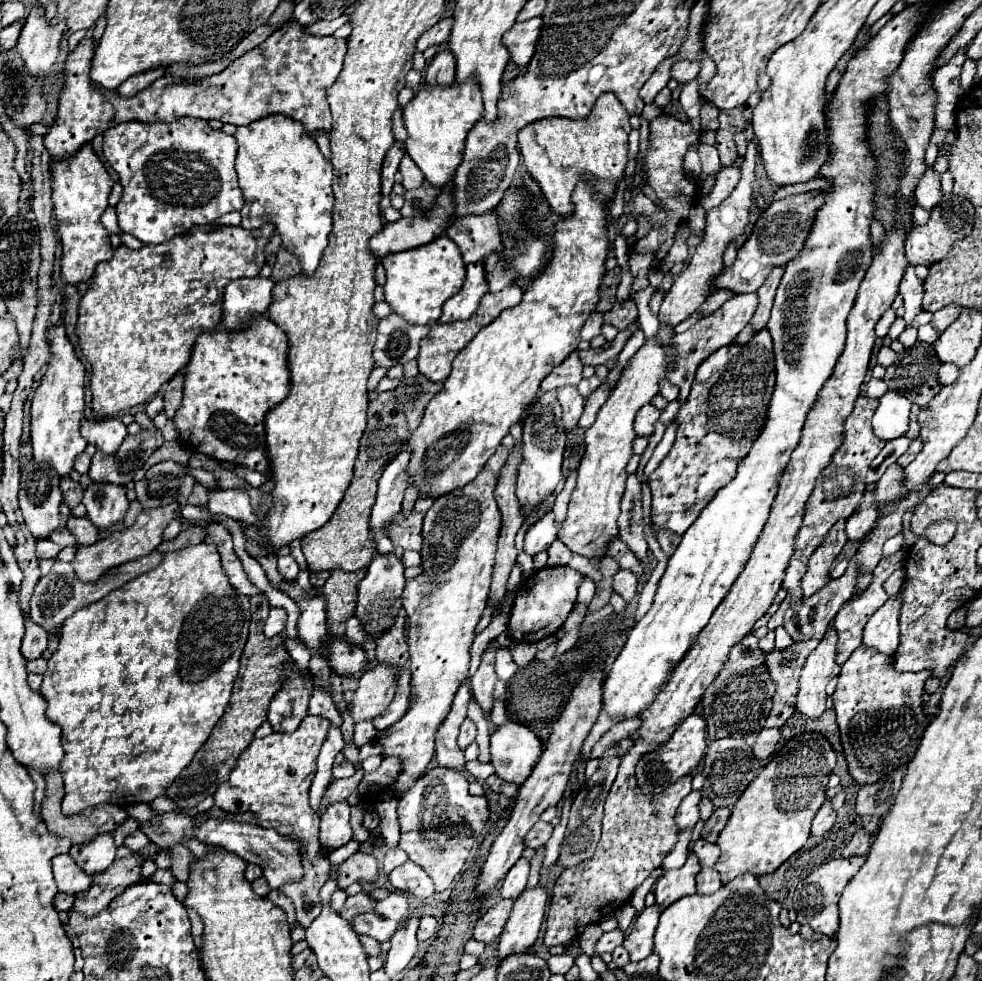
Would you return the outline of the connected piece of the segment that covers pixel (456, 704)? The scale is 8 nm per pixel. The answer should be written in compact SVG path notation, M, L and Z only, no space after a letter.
M463 683L455 693L455 701L453 701L449 715L445 717L445 721L441 723L441 727L435 735L435 743L437 743L435 761L439 763L439 767L453 769L465 777L469 777L467 759L465 759L461 747L457 745L457 733L459 733L459 725L465 719L469 699L471 699L471 687L467 683Z

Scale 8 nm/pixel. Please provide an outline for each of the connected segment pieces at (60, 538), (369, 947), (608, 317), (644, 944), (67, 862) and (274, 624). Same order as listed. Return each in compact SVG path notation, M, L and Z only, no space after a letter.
M68 529L53 531L53 535L50 535L50 539L55 543L63 545L63 547L75 543L75 537L69 533Z
M359 935L359 941L361 941L361 945L363 945L363 949L365 949L365 953L367 955L379 955L379 957L385 957L383 953L381 953L381 949L379 949L379 943L375 941L375 939L371 939L371 937L363 937L363 935Z
M629 299L629 301L621 301L621 303L615 303L607 313L605 313L605 321L617 329L625 329L631 321L637 319L637 307L635 303Z
M649 905L635 921L633 929L623 941L623 947L629 951L631 961L641 961L653 951L653 933L663 909L659 905Z
M57 855L51 863L59 893L81 893L91 887L91 877L85 875L69 855Z
M273 607L269 613L269 619L265 621L265 637L281 635L285 629L285 621L287 621L287 611Z

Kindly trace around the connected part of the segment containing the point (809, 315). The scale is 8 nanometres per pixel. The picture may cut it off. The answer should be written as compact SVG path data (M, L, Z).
M915 3L897 13L871 43L849 61L843 79L835 89L831 123L827 127L829 159L819 171L821 177L833 181L833 189L825 195L825 203L815 217L805 247L785 265L767 323L767 331L773 339L777 383L765 427L745 461L739 465L735 479L717 491L669 557L651 609L631 629L627 643L605 679L603 711L609 717L619 717L621 721L631 719L653 703L673 675L675 665L679 665L679 659L683 659L699 631L707 625L717 603L721 603L731 589L769 515L781 473L791 451L799 443L805 415L843 351L847 333L845 321L853 307L859 283L871 263L869 223L873 219L875 193L871 185L875 161L863 143L865 117L869 103L885 93L883 79L897 69L903 59L903 49L921 25L925 11L927 9L923 9L921 3Z

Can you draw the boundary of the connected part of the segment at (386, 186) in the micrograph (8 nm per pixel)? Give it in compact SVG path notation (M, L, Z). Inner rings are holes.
M393 145L389 149L389 153L385 155L385 161L383 161L383 169L381 169L381 197L389 197L391 195L391 187L393 187L393 175L399 167L399 161L401 157L405 155L405 151L401 149L401 145Z

